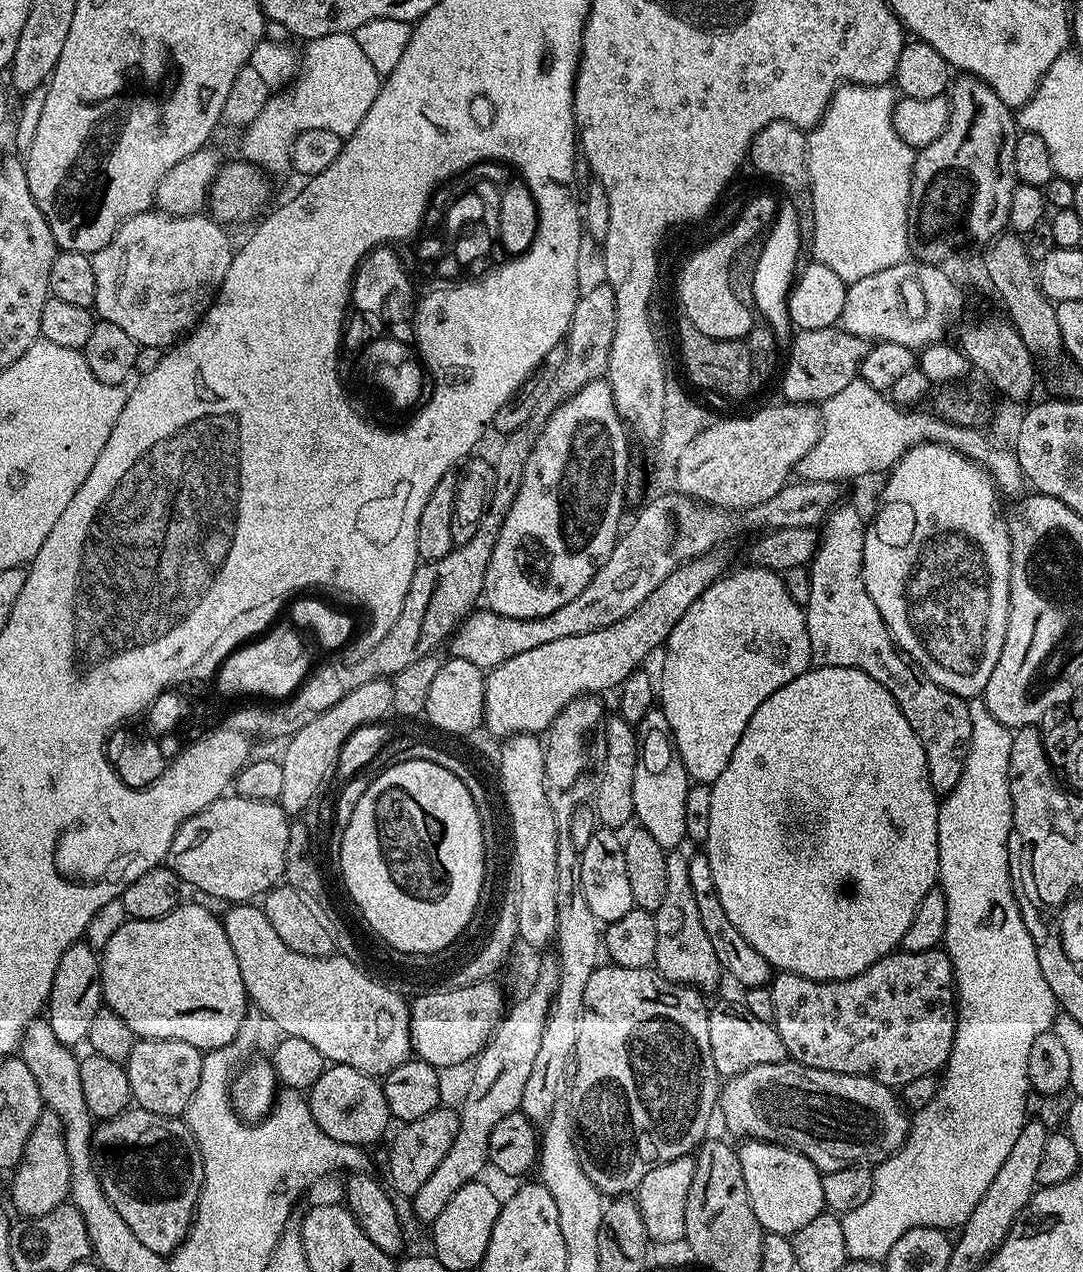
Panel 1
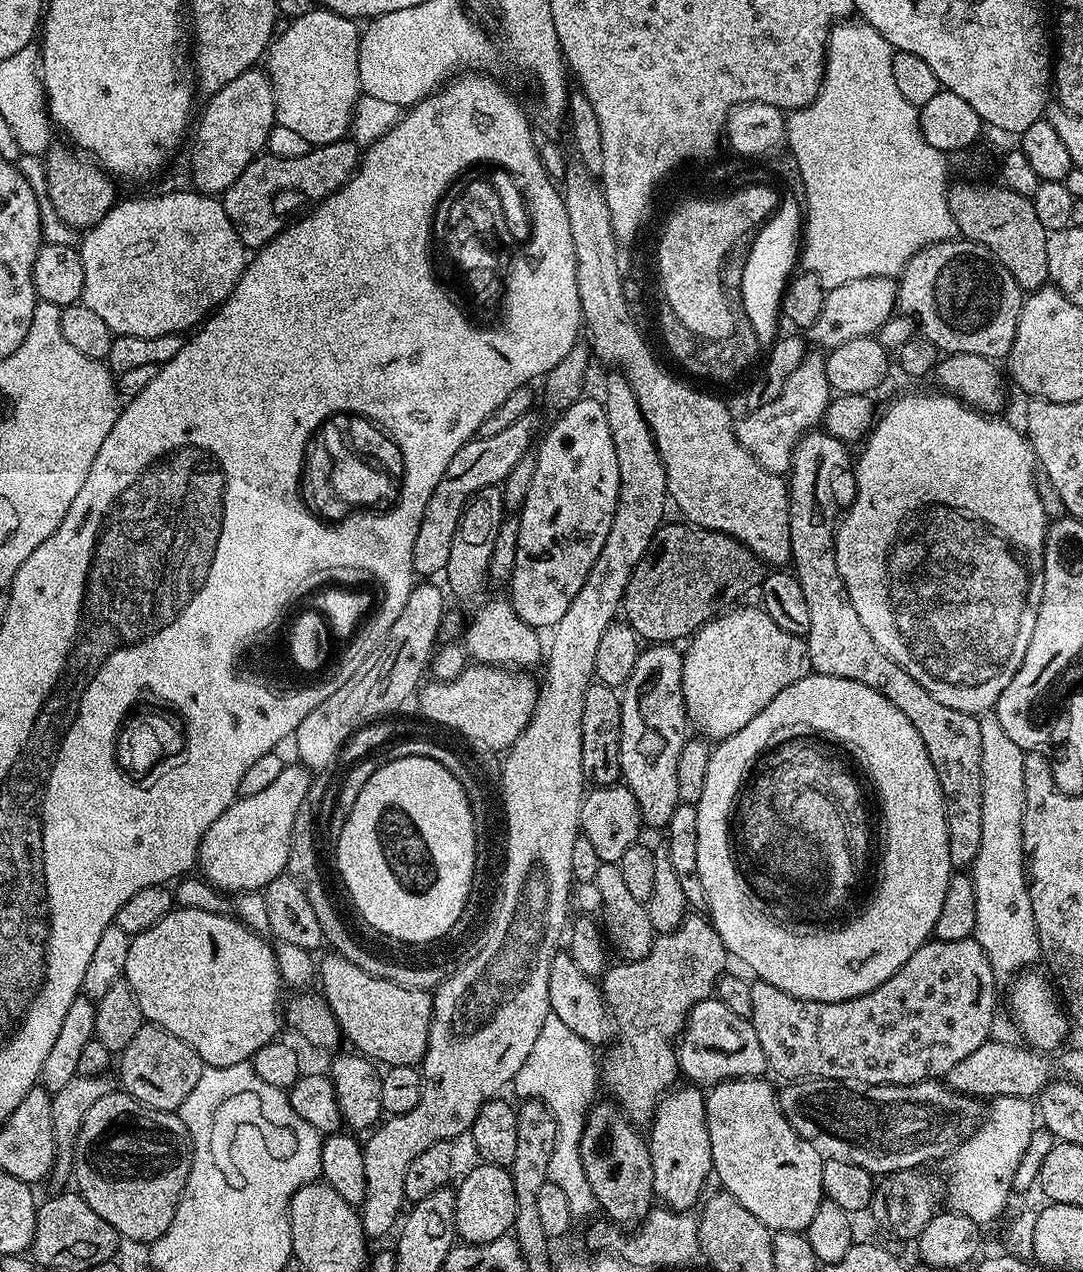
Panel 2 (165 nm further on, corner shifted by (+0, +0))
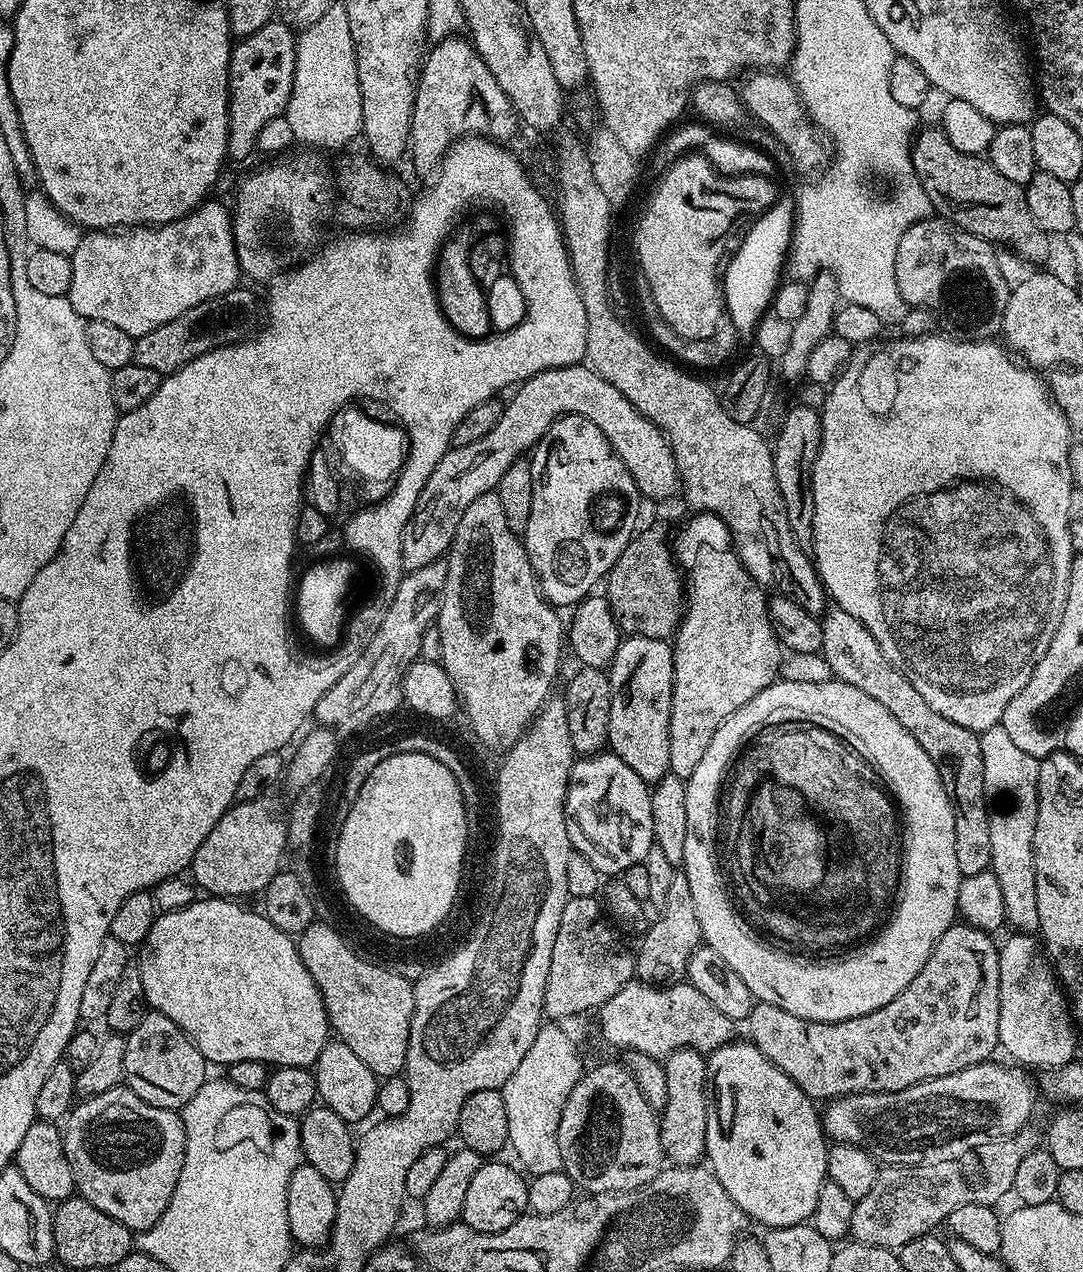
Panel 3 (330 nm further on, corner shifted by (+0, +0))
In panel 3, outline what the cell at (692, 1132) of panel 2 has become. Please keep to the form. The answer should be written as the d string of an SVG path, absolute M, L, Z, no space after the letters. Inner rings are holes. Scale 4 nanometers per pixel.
M680 1048L663 1061L666 1074L666 1106L659 1113L660 1141L673 1165L696 1166L705 1155L704 1139L710 1111L710 1069L705 1053Z

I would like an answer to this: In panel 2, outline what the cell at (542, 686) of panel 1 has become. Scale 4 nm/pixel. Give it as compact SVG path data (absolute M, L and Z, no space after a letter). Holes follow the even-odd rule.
M469 663L458 678L425 683L418 692L420 712L441 729L452 724L490 746L504 746L520 732L524 722L530 720L528 715L536 709L538 680L528 675L532 674L508 666Z

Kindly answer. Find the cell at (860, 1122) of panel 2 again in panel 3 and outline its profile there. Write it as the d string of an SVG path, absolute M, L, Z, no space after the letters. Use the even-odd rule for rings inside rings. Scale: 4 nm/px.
M997 1062L975 1064L966 1070L946 1074L942 1078L923 1080L897 1092L851 1092L849 1096L837 1096L822 1108L822 1127L825 1137L837 1144L853 1144L865 1148L884 1166L933 1164L958 1158L972 1148L986 1146L986 1142L1013 1136L1029 1123L1032 1107L1038 1092L1020 1076Z

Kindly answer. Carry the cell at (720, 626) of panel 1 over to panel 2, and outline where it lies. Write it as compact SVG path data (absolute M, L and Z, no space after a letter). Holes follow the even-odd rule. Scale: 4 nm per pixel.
M740 607L725 610L713 620L707 620L687 641L688 652L686 648L683 653L682 690L688 718L694 728L700 731L697 733L712 742L722 741L730 734L738 734L738 730L742 730L742 726L746 726L746 722L750 722L758 710L770 706L770 702L774 702L774 698L778 698L786 686L794 686L794 682L812 672L805 637L786 634L786 630L777 626L774 618L770 618L763 607Z

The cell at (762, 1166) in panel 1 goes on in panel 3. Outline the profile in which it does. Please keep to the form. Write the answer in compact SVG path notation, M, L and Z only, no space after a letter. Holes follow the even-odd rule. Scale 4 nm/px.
M750 1042L743 1043L723 1044L722 1047L716 1048L707 1057L708 1066L711 1069L710 1111L708 1125L706 1126L706 1138L704 1139L706 1160L709 1160L707 1163L710 1165L710 1170L718 1178L718 1182L722 1182L726 1194L730 1194L730 1198L734 1198L734 1202L743 1210L744 1215L751 1218L755 1223L757 1220L758 1223L764 1224L765 1229L785 1228L786 1226L811 1221L814 1206L818 1206L818 1190L822 1190L825 1180L828 1179L828 1149L830 1144L824 1134L821 1113L808 1095L793 1080L786 1078L786 1074L782 1074L782 1070L778 1070L778 1066L774 1066L774 1062L770 1062L770 1058L766 1058L766 1054L762 1054L762 1050L758 1050Z

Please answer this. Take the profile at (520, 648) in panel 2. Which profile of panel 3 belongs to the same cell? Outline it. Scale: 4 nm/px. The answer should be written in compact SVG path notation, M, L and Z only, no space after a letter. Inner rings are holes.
M495 491L474 498L474 502L466 506L446 563L446 586L434 625L442 638L439 663L455 684L462 710L471 714L480 735L491 744L509 744L528 716L539 712L553 695L552 683L560 672L560 654L566 648L565 625L560 625L560 616L556 613L559 611L540 593L540 582L530 566L524 541L507 526Z

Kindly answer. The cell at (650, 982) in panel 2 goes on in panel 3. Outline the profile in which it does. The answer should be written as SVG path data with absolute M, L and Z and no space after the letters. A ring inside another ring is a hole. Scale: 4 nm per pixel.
M678 874L674 882L670 882L670 894L666 894L666 902L662 912L665 916L660 916L656 921L647 925L648 933L644 936L644 941L640 944L640 952L635 953L636 976L641 981L651 982L657 986L667 986L673 982L680 982L685 979L688 970L688 960L696 953L696 949L701 947L702 937L698 926L698 914L694 914L694 898L690 898L690 886L686 882L683 874Z

